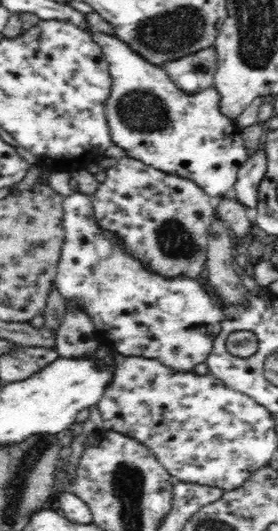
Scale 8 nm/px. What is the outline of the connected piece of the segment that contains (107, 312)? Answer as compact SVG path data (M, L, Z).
M78 191L64 197L63 226L65 240L54 286L67 305L75 304L89 315L96 334L104 345L109 345L126 356L157 359L157 362L171 367L174 371L189 371L205 362L217 334L221 331L224 314L217 299L206 291L203 284L184 276L165 278L145 268L125 250L121 240L97 226L92 199L84 193Z

